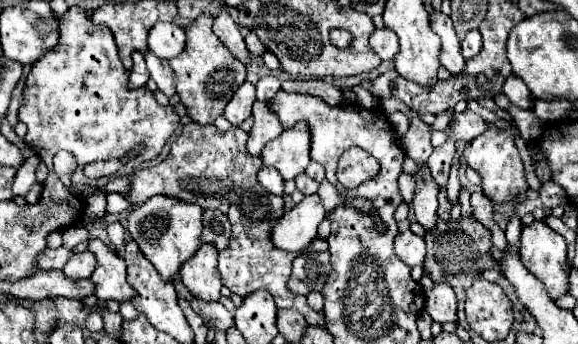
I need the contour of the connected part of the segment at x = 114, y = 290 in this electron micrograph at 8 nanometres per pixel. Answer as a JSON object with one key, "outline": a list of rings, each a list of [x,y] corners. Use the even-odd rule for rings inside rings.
{"outline":[[[92,239],[90,251],[96,255],[96,269],[90,277],[94,295],[102,301],[132,301],[138,293],[126,281],[126,267],[122,259],[102,241]]]}

